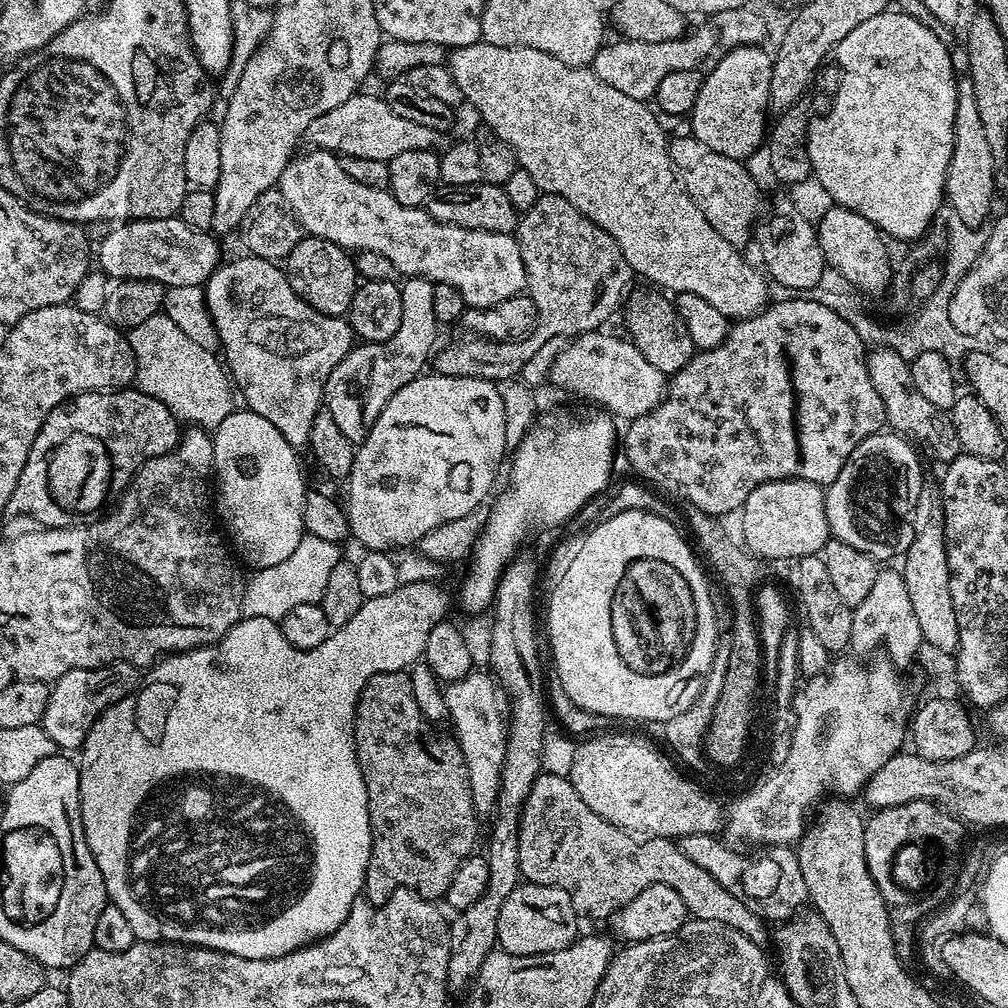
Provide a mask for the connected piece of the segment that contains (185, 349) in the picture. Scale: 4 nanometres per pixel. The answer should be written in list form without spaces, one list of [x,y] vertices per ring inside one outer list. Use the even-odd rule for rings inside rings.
[[[157,314],[146,318],[146,322],[130,329],[127,338],[136,359],[135,387],[150,394],[150,398],[158,398],[158,402],[165,404],[177,420],[214,430],[222,418],[234,411],[234,385],[221,357],[198,346],[168,316]]]

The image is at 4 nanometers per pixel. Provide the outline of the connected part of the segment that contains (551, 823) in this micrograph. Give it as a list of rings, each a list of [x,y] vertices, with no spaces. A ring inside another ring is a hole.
[[[544,772],[536,781],[530,790],[530,794],[524,803],[524,809],[520,815],[520,833],[518,834],[518,862],[520,863],[520,875],[527,883],[541,884],[542,886],[554,886],[566,890],[566,894],[570,894],[570,902],[574,906],[577,917],[584,918],[589,916],[592,920],[604,920],[619,912],[622,906],[626,906],[626,902],[630,902],[634,898],[638,898],[638,894],[642,894],[642,890],[646,890],[646,886],[670,886],[670,890],[674,890],[678,894],[678,898],[682,898],[682,902],[686,906],[689,917],[694,920],[705,920],[706,922],[718,922],[722,926],[730,926],[730,930],[738,930],[746,938],[750,938],[755,944],[763,945],[766,940],[766,932],[764,936],[765,921],[758,914],[754,914],[741,902],[738,898],[734,898],[734,894],[730,894],[730,890],[726,890],[726,886],[719,884],[717,879],[710,878],[710,874],[706,874],[706,870],[702,870],[702,866],[698,866],[695,862],[690,862],[690,858],[686,858],[686,854],[682,854],[679,843],[675,839],[665,838],[663,836],[653,836],[651,838],[641,838],[639,835],[627,832],[625,828],[614,826],[610,822],[606,822],[606,818],[602,818],[598,814],[594,814],[594,810],[590,810],[590,806],[586,806],[586,802],[582,802],[582,798],[578,798],[578,790],[574,790],[572,781],[567,776],[559,776],[558,774],[550,774]]]

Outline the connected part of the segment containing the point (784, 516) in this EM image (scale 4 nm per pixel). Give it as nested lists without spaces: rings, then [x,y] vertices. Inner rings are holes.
[[[771,480],[759,484],[746,498],[739,513],[740,528],[744,531],[742,544],[754,556],[765,562],[789,560],[820,553],[830,538],[826,522],[825,489],[809,480]]]

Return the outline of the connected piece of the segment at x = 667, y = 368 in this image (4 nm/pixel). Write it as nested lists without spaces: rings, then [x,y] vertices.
[[[633,291],[623,305],[622,316],[624,312],[624,324],[628,327],[626,336],[636,347],[638,354],[646,358],[646,362],[653,364],[657,370],[662,370],[665,377],[671,378],[691,362],[697,346],[690,338],[690,330],[686,330],[686,326],[680,321],[675,303],[663,291],[648,291],[652,292]]]

